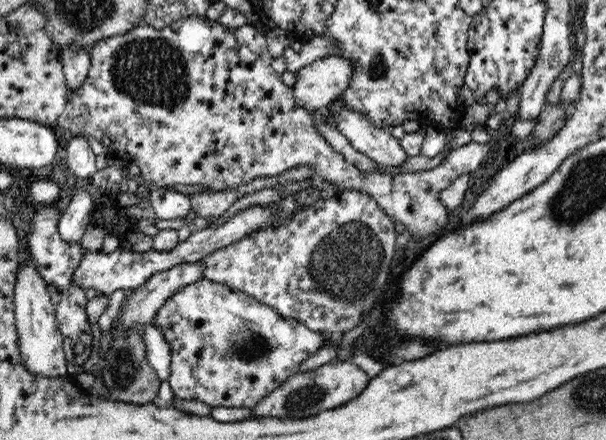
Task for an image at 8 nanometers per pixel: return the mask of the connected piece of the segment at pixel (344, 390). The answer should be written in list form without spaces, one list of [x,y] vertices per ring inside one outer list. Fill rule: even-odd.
[[[352,359],[344,362],[327,363],[308,371],[296,373],[281,383],[275,391],[259,401],[252,409],[249,418],[312,418],[321,412],[346,405],[356,399],[367,387],[371,378]]]

